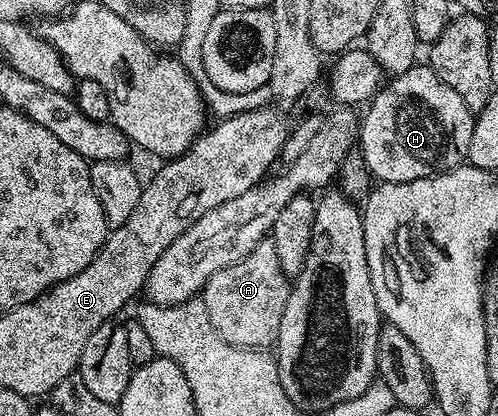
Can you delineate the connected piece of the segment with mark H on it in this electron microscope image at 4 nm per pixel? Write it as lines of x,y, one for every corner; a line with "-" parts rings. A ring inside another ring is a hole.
417,63
410,71
395,74
372,98
367,109
368,114
365,117
363,114
358,125
358,153
377,182
426,179
465,164
470,135
474,131
473,110
468,109
461,97
451,87
446,87
427,64

